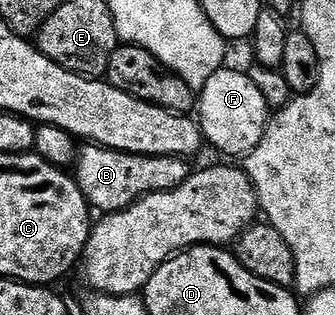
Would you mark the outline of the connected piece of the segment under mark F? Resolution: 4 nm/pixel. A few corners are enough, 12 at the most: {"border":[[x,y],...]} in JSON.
{"border":[[223,67],[196,101],[203,138],[241,159],[272,110],[246,71]]}

